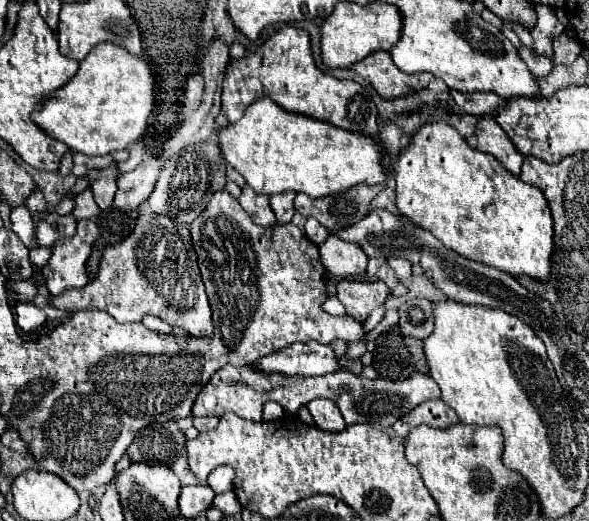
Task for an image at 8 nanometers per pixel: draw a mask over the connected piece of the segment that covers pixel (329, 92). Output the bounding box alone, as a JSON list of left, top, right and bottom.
[223,28,379,136]

